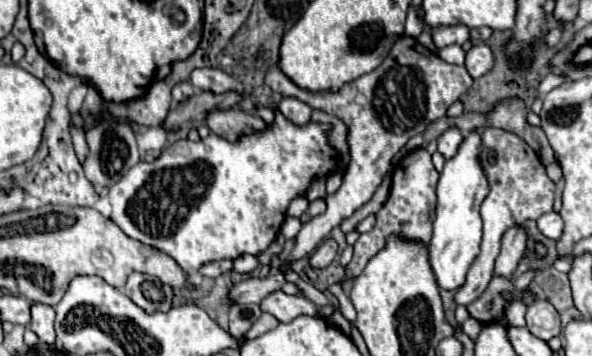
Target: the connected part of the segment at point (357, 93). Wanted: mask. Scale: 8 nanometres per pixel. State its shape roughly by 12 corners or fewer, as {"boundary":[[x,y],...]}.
{"boundary":[[402,35],[376,71],[304,91],[274,63],[266,85],[340,117],[350,165],[284,269],[370,201],[392,157],[470,89]]}

